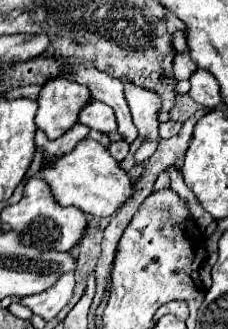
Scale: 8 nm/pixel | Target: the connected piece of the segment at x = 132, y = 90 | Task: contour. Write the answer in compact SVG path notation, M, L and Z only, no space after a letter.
M124 83L124 97L138 129L138 137L144 141L158 141L158 113L162 103L156 91L134 83Z

